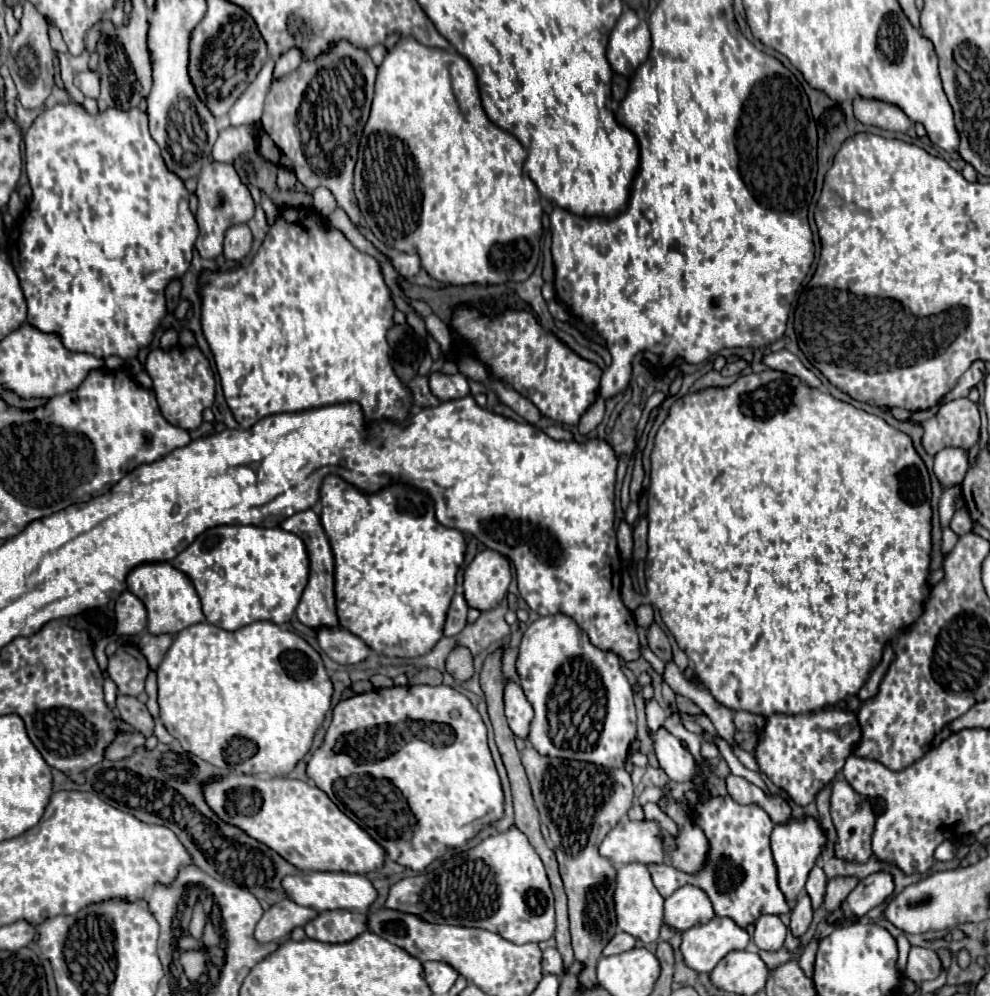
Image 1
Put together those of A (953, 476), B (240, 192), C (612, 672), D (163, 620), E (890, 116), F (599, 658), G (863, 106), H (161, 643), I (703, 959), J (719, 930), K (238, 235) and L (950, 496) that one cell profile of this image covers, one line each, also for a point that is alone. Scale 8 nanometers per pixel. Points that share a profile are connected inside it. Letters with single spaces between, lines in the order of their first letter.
A
B
C F
D
E G
H
I J
K
L

